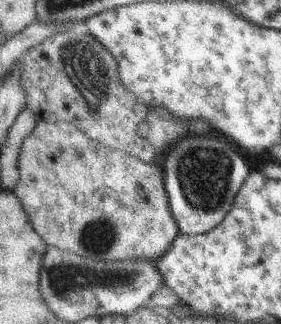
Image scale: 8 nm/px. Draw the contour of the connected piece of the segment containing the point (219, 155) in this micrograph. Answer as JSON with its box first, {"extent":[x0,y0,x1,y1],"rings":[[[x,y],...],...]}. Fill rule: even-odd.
{"extent":[164,132,251,237],"rings":[[[216,132],[204,136],[189,136],[178,142],[172,143],[164,156],[164,170],[166,190],[171,199],[171,209],[179,224],[181,234],[187,237],[203,235],[214,230],[232,210],[236,195],[242,188],[244,181],[251,174],[250,166],[244,156],[240,156],[238,145],[230,142],[226,136],[218,135]]]}

